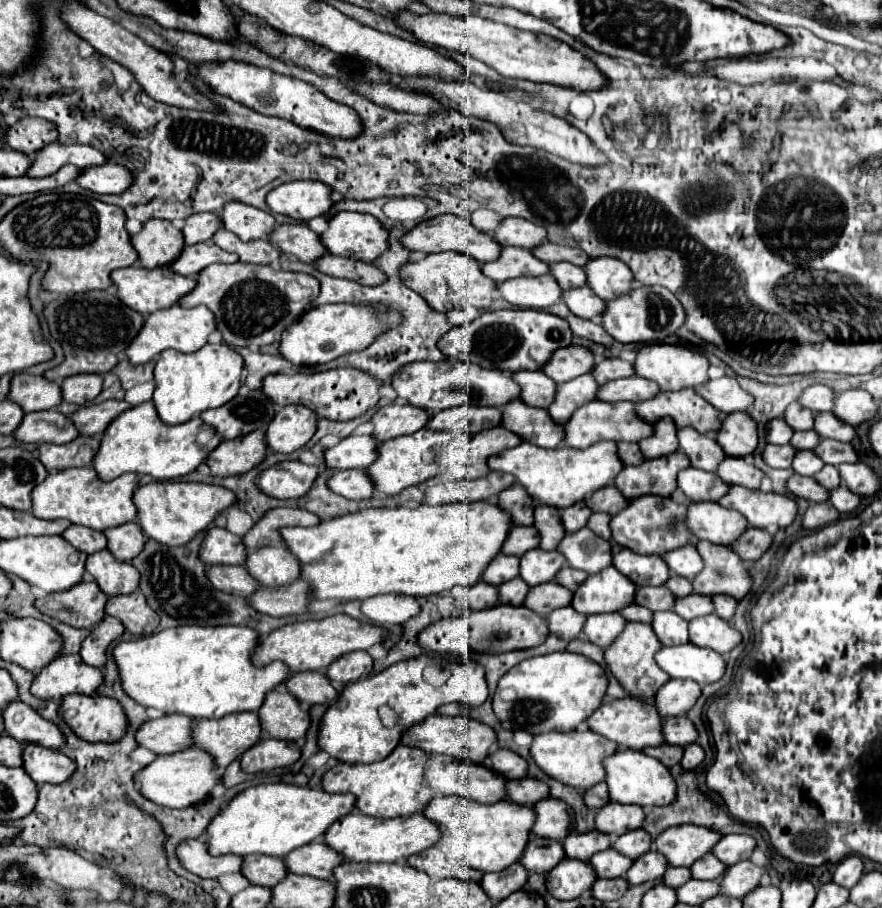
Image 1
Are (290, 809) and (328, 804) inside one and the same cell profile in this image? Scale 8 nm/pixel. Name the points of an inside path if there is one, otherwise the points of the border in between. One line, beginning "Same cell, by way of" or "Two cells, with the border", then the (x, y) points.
Same cell, by way of (299, 812)

